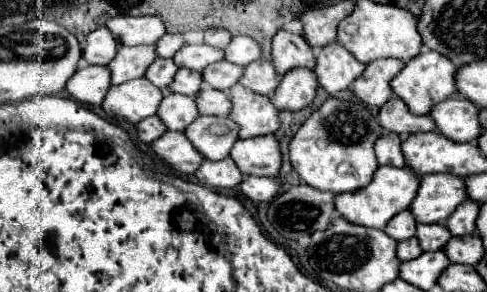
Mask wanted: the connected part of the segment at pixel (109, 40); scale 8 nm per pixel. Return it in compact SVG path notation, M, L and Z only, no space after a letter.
M103 25L87 35L87 47L83 49L83 59L89 65L109 65L117 55L119 41Z

